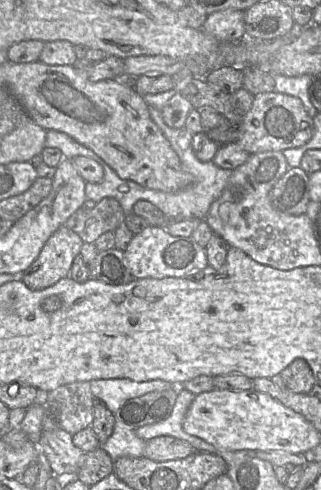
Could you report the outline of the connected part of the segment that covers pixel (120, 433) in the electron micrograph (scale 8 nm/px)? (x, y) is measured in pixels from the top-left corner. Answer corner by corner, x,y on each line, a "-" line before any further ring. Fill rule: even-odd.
115,422
114,430
108,440
101,445
113,462
120,457
144,457
146,441
139,438
134,430

